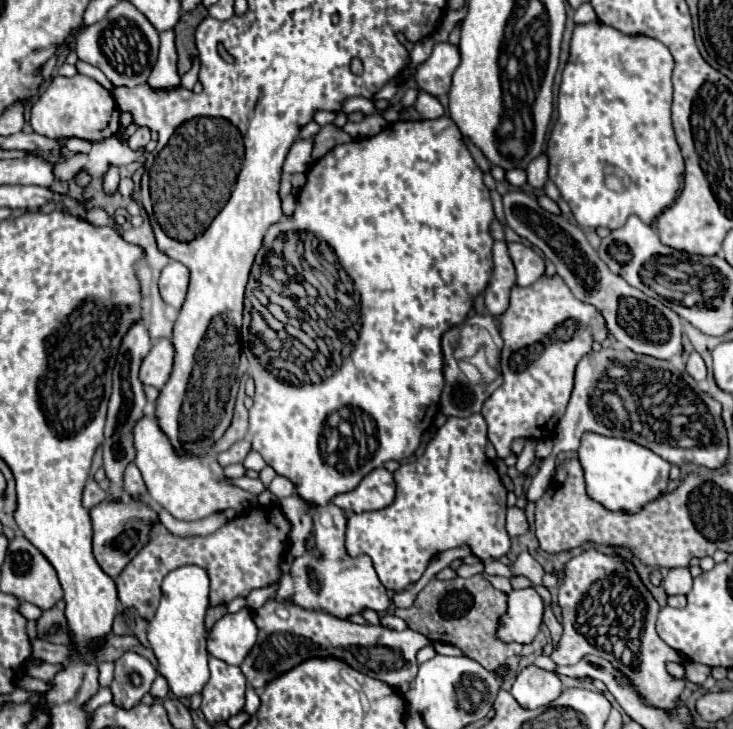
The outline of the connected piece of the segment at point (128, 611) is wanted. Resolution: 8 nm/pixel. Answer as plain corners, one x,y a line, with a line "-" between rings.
123,608
121,612
117,612
117,614
115,614
111,634
117,634
117,636
123,636
123,634
133,634
133,628
135,628
135,618
137,618
135,608

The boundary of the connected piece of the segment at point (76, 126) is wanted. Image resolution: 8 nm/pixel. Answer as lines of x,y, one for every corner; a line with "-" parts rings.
75,74
71,78
55,76
49,82
49,86
33,100
29,124
31,124
33,132
47,136
47,138
55,138
55,140
83,138
87,142
105,140
105,138
117,134
117,130
121,128
119,106
113,100
111,92
83,74

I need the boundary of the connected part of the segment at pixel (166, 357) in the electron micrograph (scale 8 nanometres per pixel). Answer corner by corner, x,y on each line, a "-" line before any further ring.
165,338
159,340
143,358
139,368
139,380
145,386
161,388
167,382
171,368
173,368
173,344
169,338

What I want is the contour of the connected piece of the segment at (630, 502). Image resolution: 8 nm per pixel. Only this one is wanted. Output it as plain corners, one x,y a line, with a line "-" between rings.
585,432
577,454
585,472
587,496
611,512
637,514
645,504
659,498
669,484
671,464
633,440

